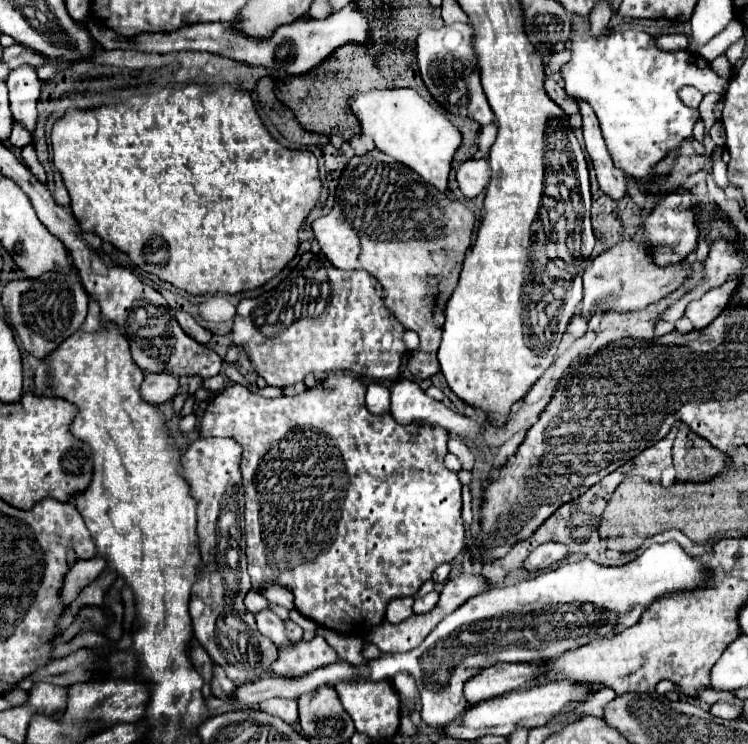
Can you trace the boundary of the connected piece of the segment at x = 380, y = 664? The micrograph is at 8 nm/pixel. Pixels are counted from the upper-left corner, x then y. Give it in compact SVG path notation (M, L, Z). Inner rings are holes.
M676 542L652 544L636 560L614 568L600 566L592 560L562 564L550 572L540 574L538 578L520 582L516 586L494 586L478 596L472 596L470 600L466 600L466 604L448 614L418 648L406 654L382 654L378 660L372 660L368 664L370 680L390 680L396 672L408 670L416 678L422 696L422 720L432 728L444 728L450 720L454 720L468 708L468 702L462 692L464 682L470 680L470 676L482 672L482 668L490 668L490 664L500 662L530 662L560 656L568 650L580 648L592 640L608 636L616 626L616 618L630 610L634 604L648 608L656 598L664 594L696 590L702 584L706 584L706 580L708 574L702 562L692 556L686 556L686 552Z

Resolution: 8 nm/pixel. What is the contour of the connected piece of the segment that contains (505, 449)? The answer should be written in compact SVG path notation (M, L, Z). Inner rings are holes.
M518 432L512 440L508 440L508 442L500 448L498 458L494 460L494 468L500 468L500 466L506 462L506 458L518 450L518 446L520 446L520 444L522 444L522 440L524 440L524 436L526 436L526 432Z

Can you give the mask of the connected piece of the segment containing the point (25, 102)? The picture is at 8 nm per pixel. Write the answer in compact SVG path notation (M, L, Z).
M20 66L14 72L10 72L6 84L10 90L10 112L14 122L22 124L30 134L34 134L38 122L36 104L40 102L42 90L36 70L30 66Z

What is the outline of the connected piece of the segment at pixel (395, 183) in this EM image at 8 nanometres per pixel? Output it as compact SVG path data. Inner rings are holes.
M368 152L350 160L336 192L334 210L316 220L312 226L314 236L332 266L340 270L366 270L376 276L386 290L386 306L408 330L414 330L420 336L420 346L408 354L406 362L408 370L420 380L426 380L440 370L436 360L440 326L434 324L434 312L438 306L438 296L450 296L456 288L464 254L472 244L474 222L476 218L472 210L438 192L408 166L378 166L374 170L374 152Z

